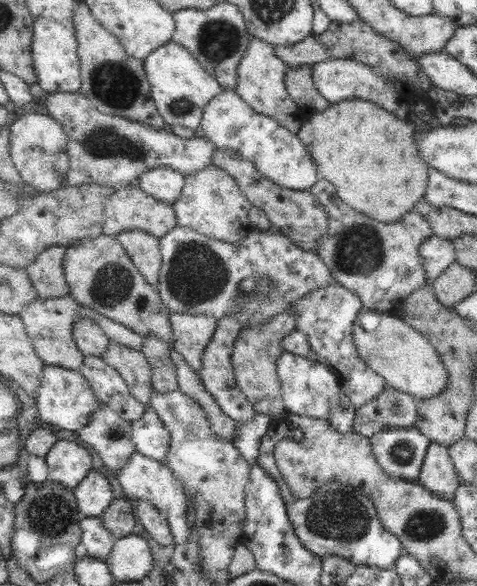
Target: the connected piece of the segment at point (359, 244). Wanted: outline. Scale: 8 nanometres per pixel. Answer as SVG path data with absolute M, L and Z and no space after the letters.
M323 177L310 192L330 215L329 230L319 243L317 255L332 272L334 281L361 296L367 309L386 312L428 283L419 253L421 243L431 236L424 215L411 211L396 223L380 223L345 203L337 195L336 184Z

